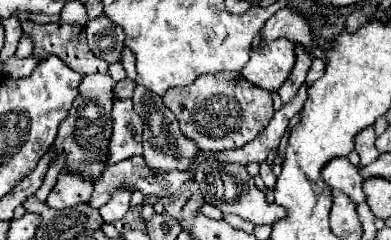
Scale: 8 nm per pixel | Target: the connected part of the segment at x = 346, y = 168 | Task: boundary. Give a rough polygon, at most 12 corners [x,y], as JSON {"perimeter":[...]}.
{"perimeter":[[332,159],[324,181],[354,203],[364,203],[360,169]]}

